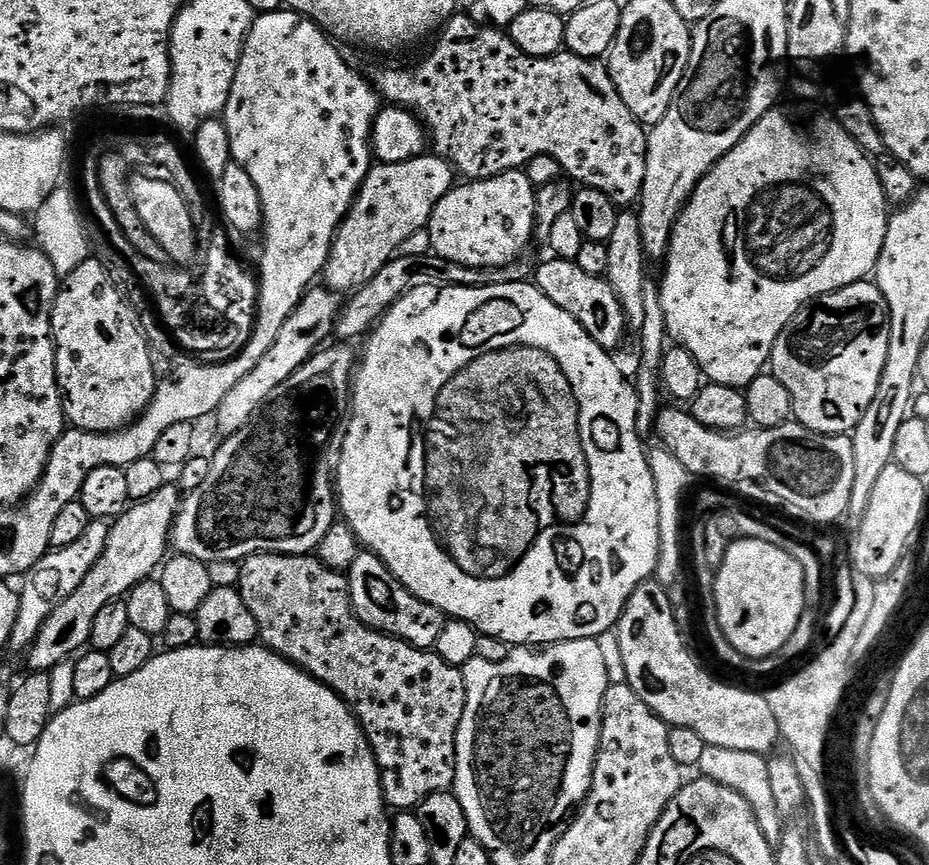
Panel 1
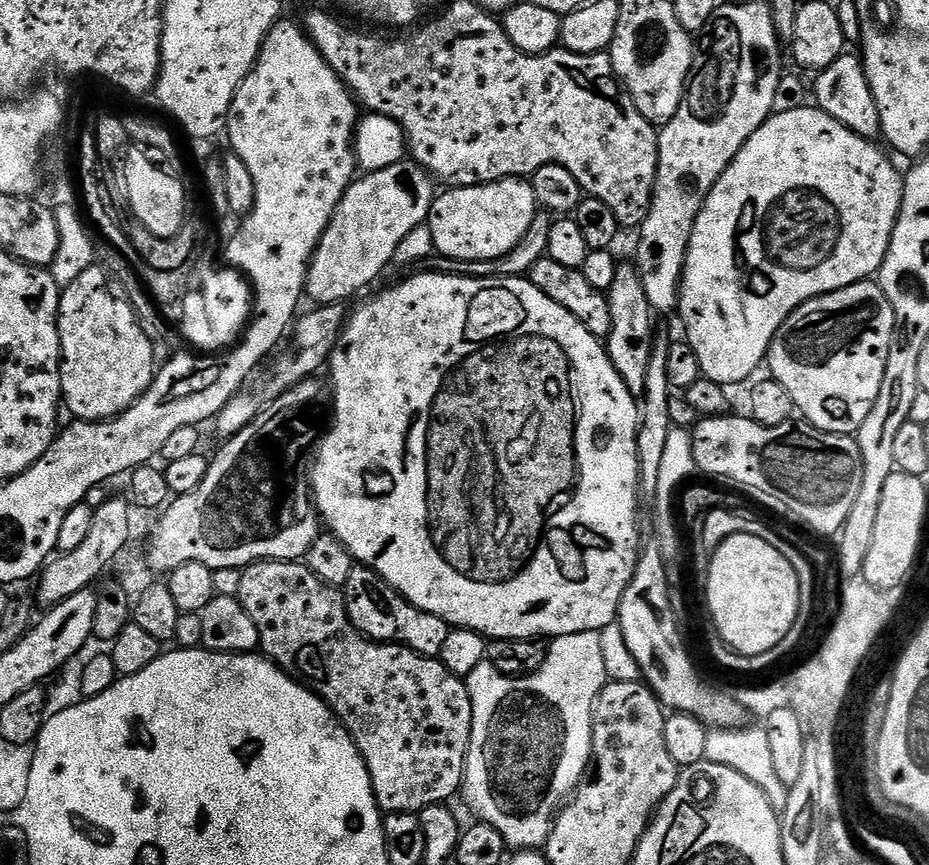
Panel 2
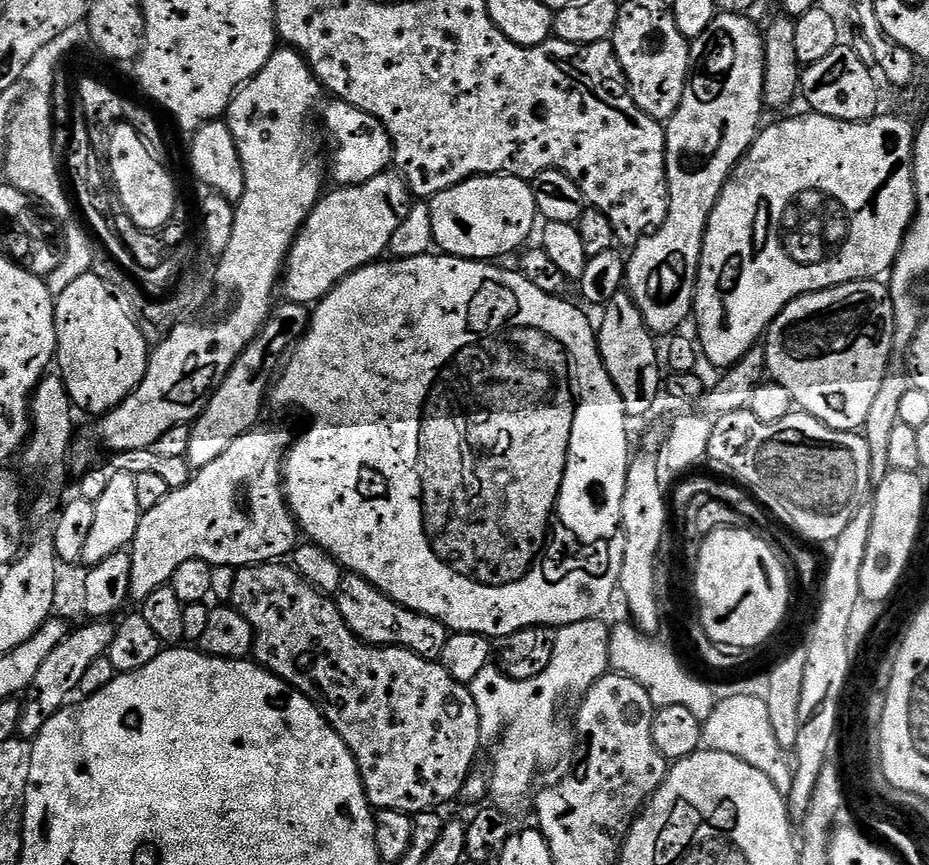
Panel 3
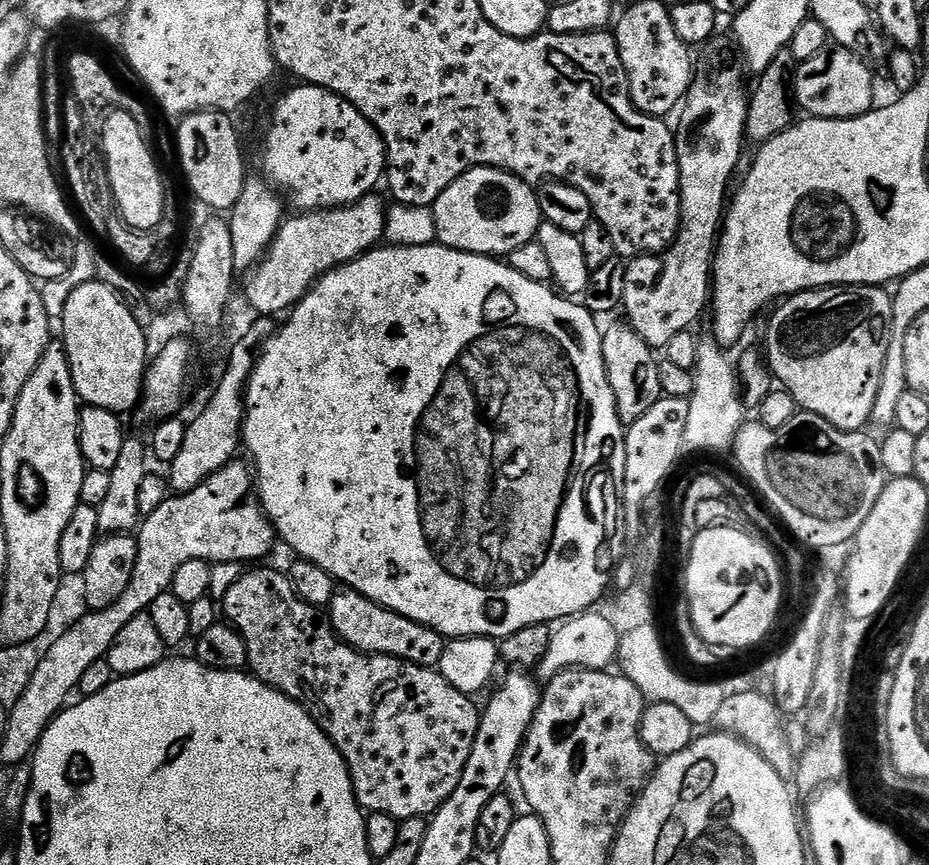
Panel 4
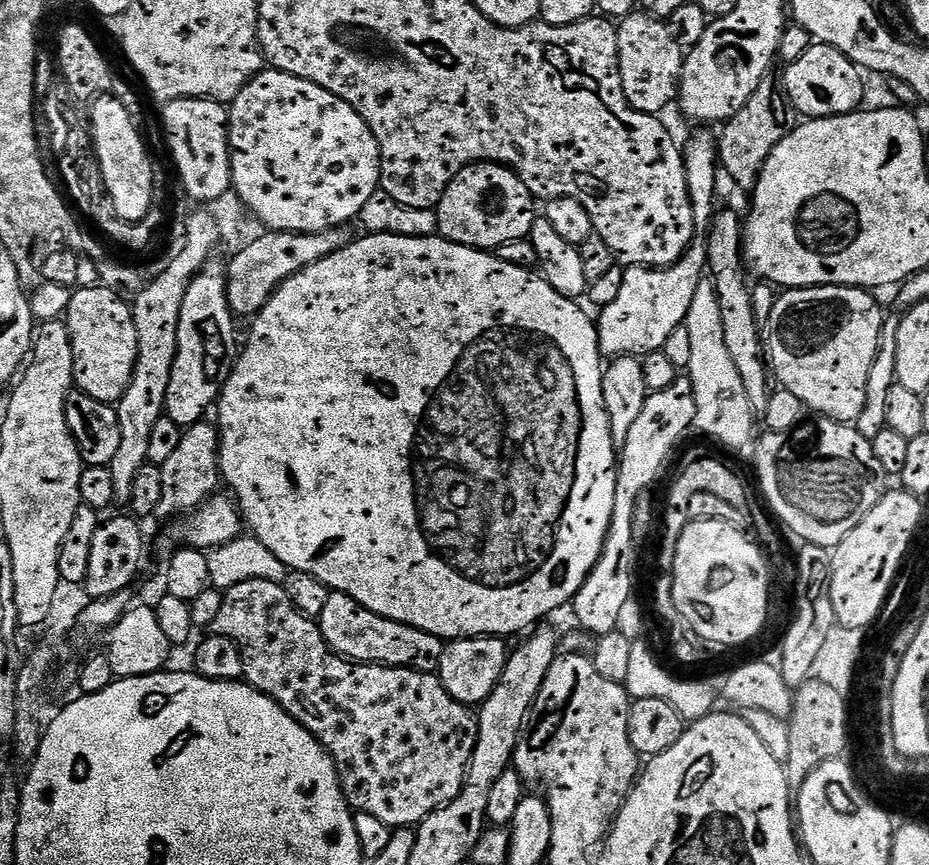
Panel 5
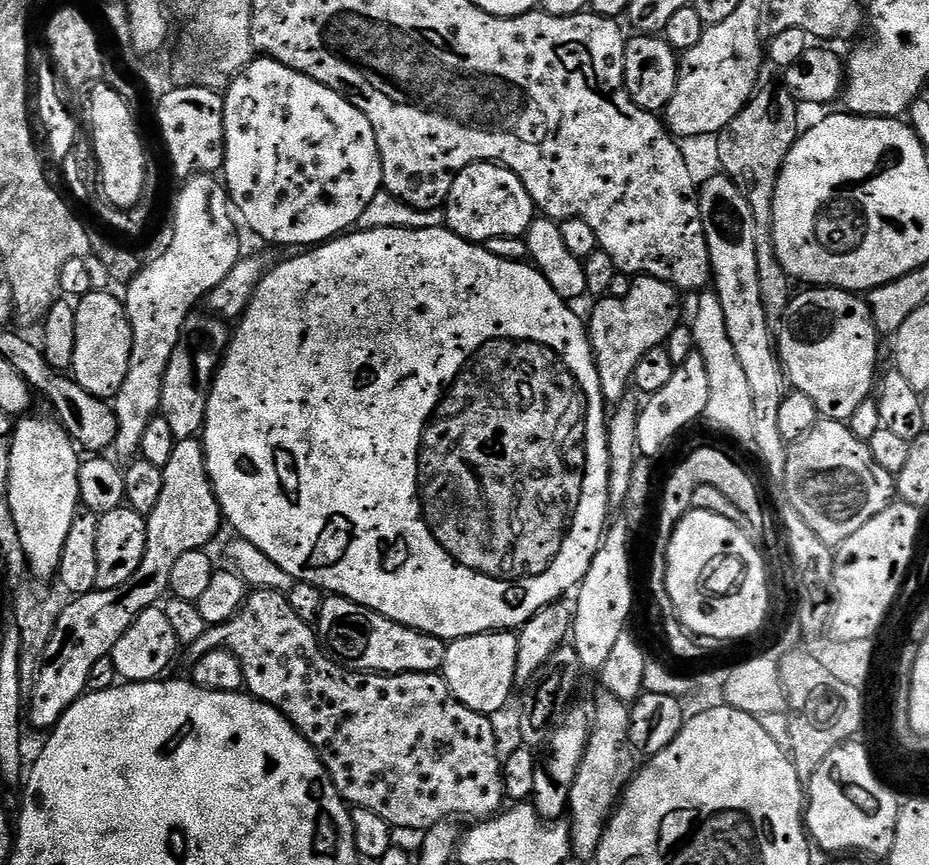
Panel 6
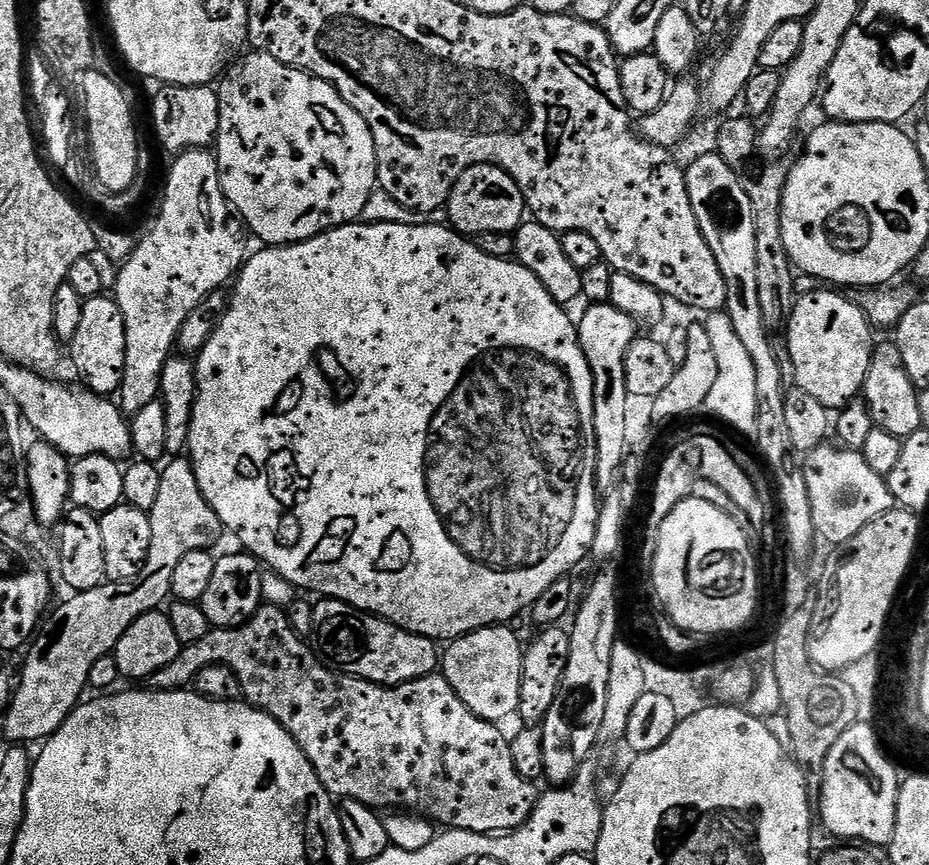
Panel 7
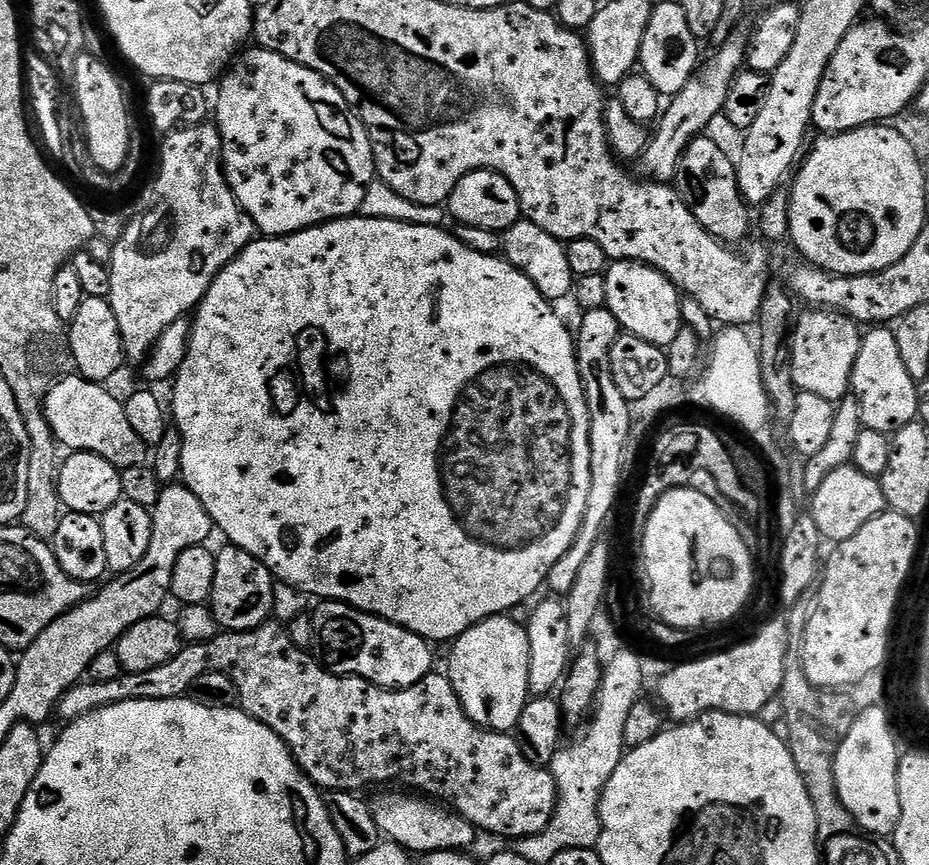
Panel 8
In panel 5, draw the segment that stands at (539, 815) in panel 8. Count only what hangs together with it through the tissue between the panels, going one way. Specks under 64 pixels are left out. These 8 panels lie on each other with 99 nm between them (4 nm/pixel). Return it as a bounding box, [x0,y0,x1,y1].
[210,578,478,830]

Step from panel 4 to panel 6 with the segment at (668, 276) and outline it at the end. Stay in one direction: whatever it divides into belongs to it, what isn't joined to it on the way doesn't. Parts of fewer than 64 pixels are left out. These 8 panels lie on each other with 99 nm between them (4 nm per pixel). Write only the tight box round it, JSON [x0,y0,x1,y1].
[586,276,678,405]

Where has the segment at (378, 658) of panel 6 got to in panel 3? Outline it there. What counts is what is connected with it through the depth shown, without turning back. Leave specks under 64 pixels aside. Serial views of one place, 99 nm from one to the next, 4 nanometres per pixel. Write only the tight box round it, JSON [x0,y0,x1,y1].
[334,574,450,661]

